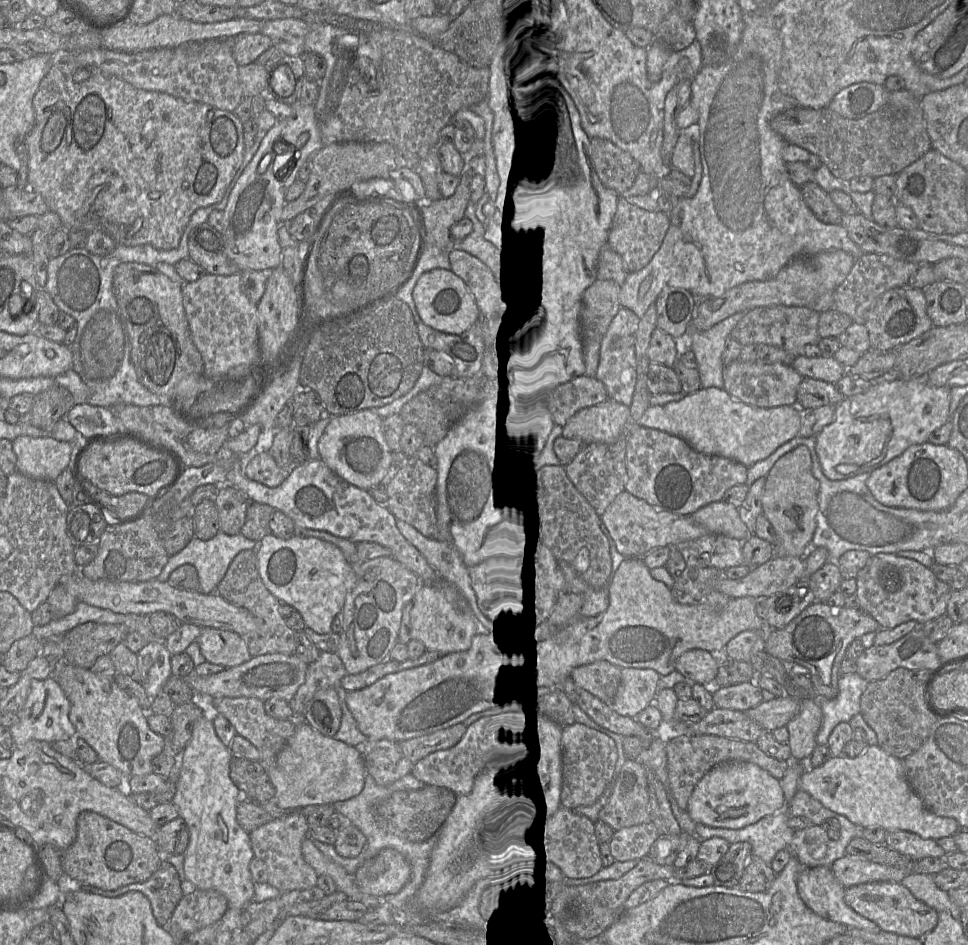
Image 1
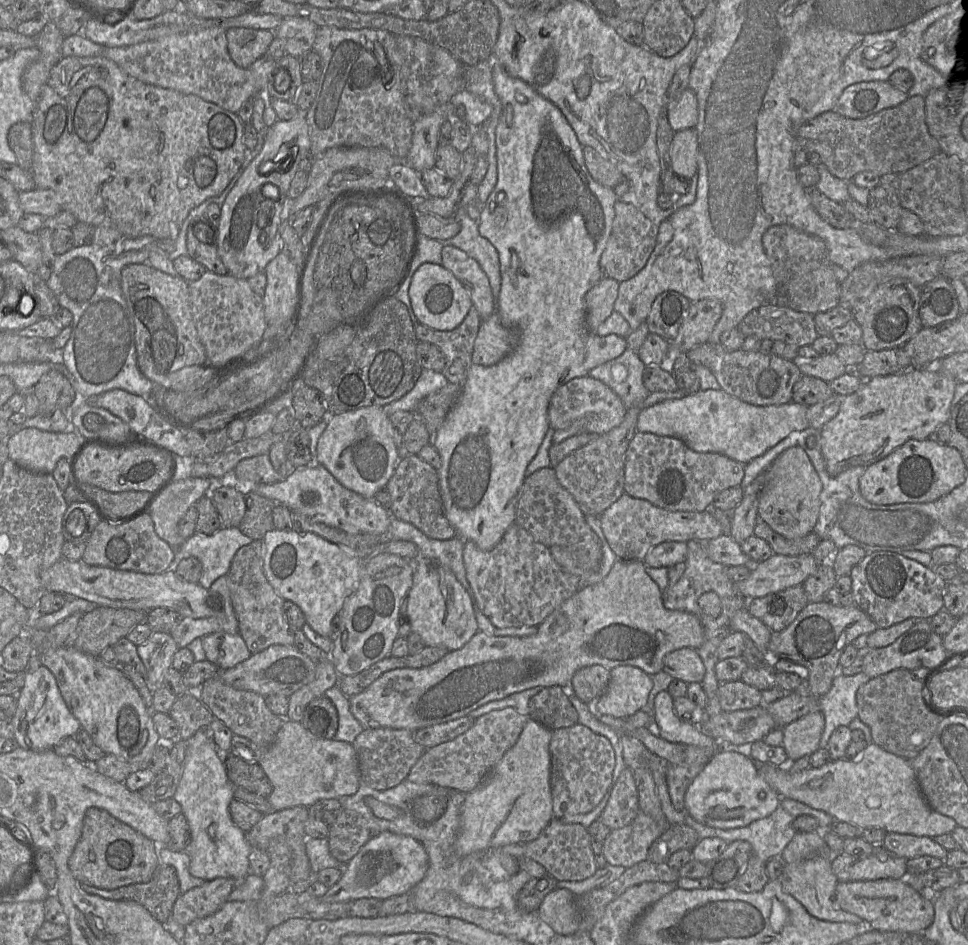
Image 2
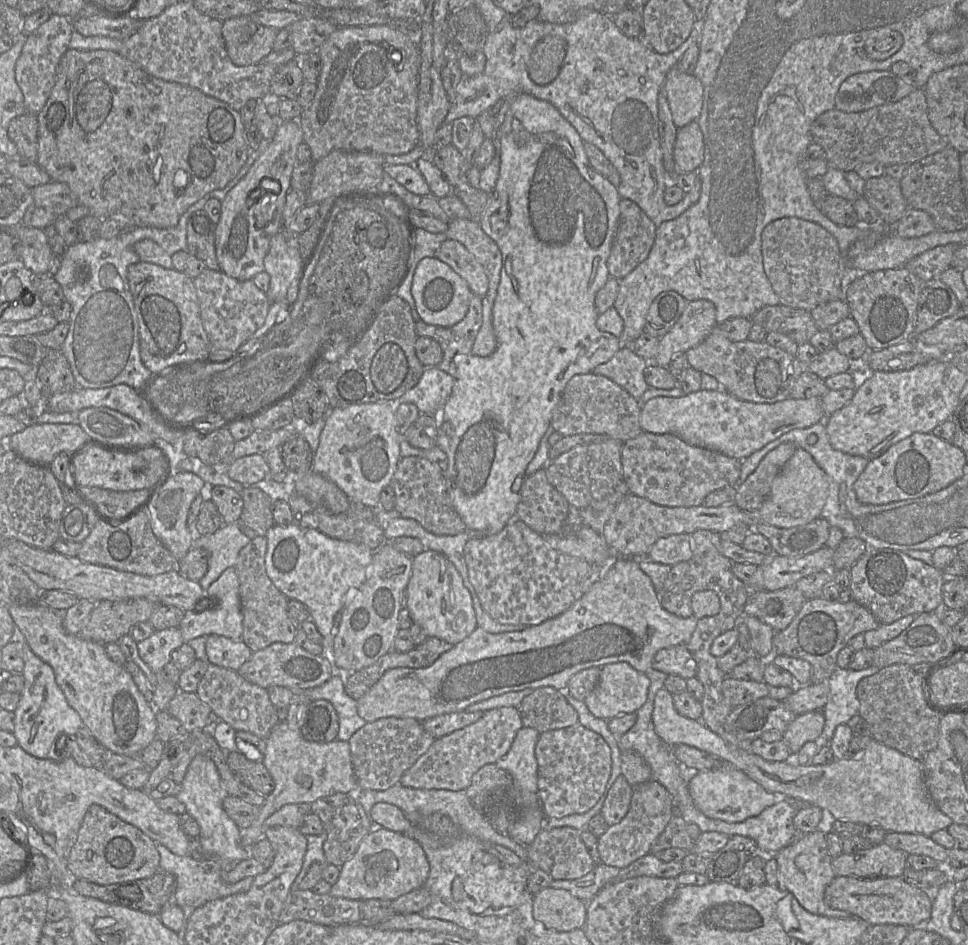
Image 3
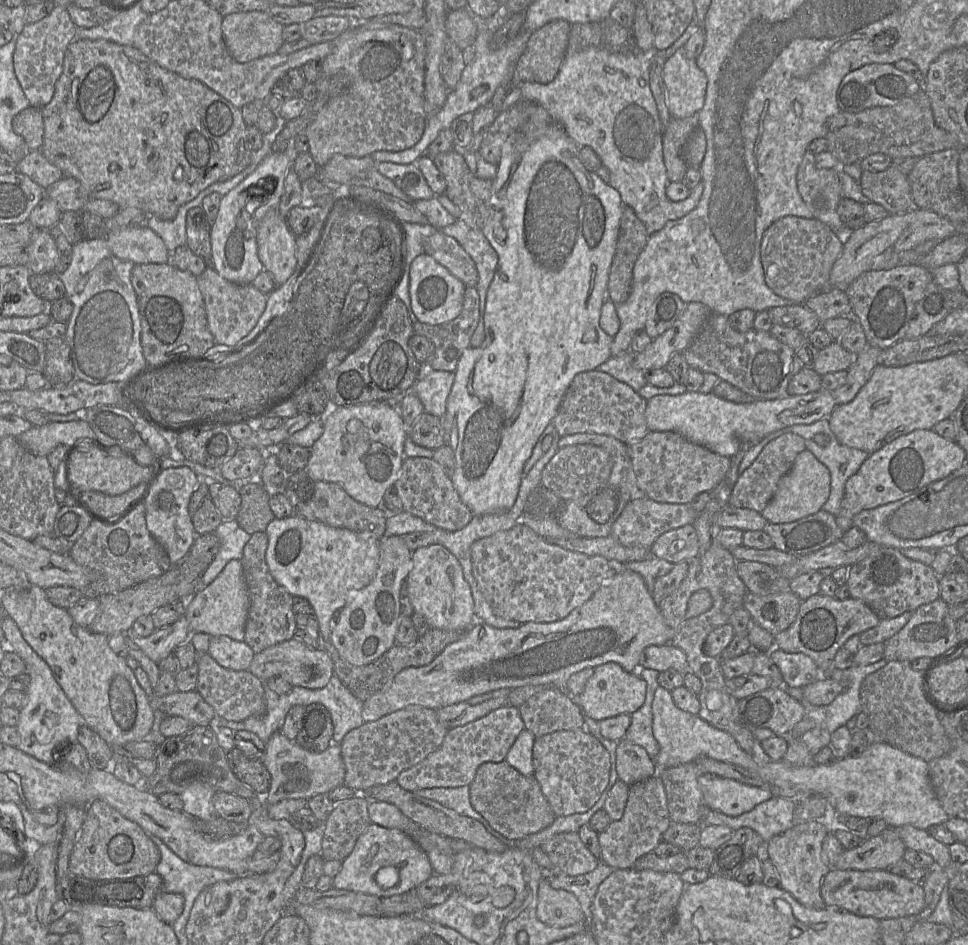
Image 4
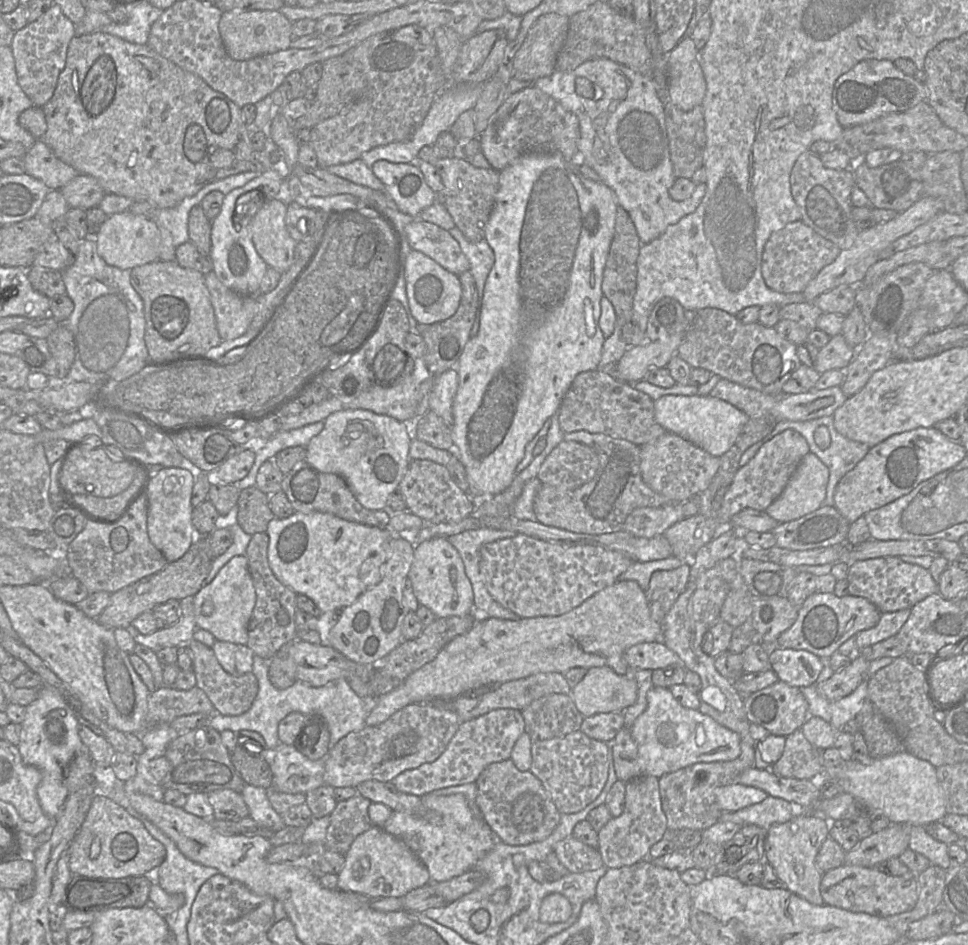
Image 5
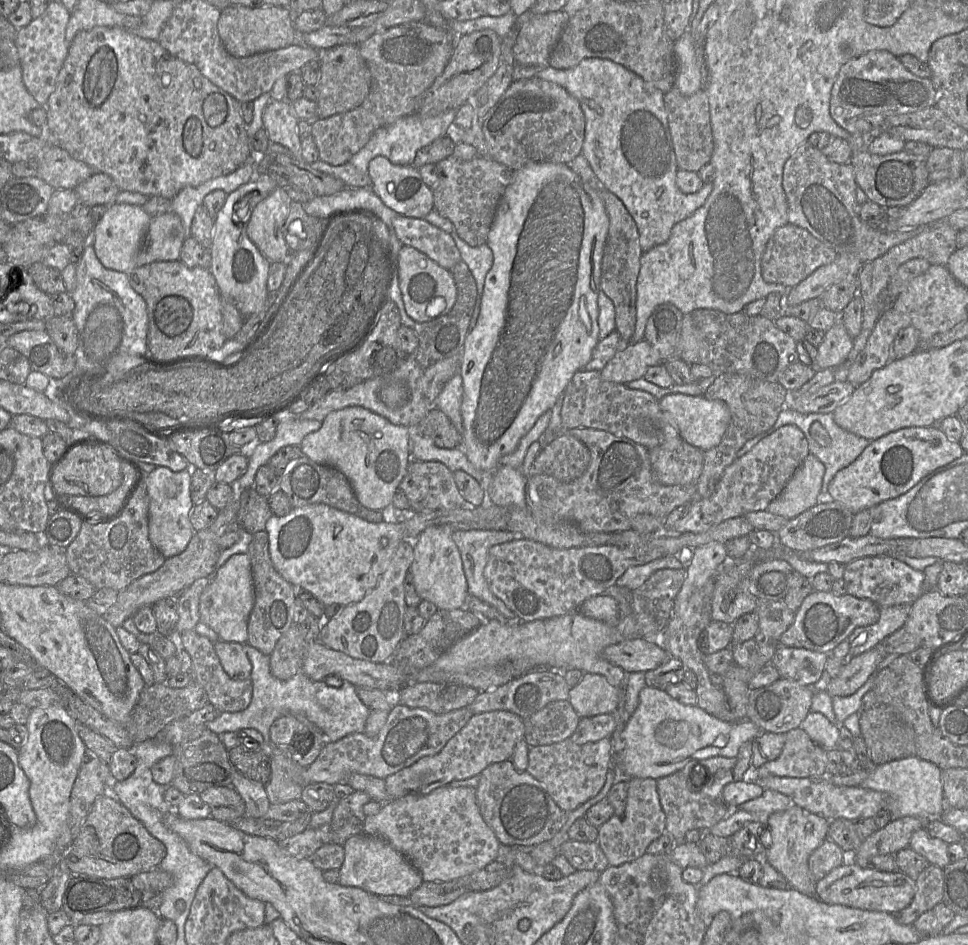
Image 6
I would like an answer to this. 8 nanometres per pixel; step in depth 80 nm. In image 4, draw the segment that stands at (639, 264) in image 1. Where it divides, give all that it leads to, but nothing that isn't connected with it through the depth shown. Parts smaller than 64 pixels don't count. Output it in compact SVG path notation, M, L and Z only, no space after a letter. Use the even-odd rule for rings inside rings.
M623 205L619 237L607 286L607 299L614 304L623 303L628 299L632 288L634 265L649 237L644 223L634 210Z

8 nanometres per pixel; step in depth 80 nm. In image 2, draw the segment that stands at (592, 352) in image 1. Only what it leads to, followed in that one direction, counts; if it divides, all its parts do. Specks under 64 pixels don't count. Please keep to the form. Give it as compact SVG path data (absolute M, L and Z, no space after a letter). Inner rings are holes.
M604 276L585 295L585 320L588 329L596 333L598 327L614 311L619 282Z

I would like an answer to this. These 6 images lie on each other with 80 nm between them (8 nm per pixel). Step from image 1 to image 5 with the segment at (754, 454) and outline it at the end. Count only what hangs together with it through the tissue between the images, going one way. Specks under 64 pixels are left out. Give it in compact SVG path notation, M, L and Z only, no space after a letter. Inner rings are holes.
M840 386L806 393L781 395L771 410L776 421L806 421L824 416L832 416L847 397ZM664 395L654 401L655 420L667 432L676 434L712 456L720 457L734 444L748 416L732 404L710 395Z

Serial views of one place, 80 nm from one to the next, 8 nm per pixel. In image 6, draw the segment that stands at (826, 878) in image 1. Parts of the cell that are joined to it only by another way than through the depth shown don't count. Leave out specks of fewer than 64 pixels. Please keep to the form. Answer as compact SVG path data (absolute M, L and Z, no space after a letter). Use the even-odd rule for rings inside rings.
M791 804L786 810L769 815L765 819L765 825L763 861L781 873L790 888L816 897L816 882L811 878L808 860L812 852L828 837L830 821Z

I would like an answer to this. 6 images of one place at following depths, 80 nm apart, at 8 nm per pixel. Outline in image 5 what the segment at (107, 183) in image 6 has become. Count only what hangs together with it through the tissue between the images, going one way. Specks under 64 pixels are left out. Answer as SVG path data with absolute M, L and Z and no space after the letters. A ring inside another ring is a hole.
M78 174L60 191L70 208L84 210L98 206L106 194L96 178L85 174Z

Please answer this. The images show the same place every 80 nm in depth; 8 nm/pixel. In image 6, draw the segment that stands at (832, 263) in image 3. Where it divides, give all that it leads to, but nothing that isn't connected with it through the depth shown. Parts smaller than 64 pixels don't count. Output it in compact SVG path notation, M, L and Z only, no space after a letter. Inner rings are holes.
M787 223L778 228L768 240L761 260L765 282L793 288L818 268L832 263L837 253L812 236L807 230Z

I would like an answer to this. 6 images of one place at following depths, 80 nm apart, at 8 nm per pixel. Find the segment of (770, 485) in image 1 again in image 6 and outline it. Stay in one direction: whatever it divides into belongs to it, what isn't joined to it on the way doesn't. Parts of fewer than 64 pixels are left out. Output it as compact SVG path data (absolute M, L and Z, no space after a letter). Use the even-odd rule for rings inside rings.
M809 453L766 510L790 520L813 507L821 492L824 473L824 464Z

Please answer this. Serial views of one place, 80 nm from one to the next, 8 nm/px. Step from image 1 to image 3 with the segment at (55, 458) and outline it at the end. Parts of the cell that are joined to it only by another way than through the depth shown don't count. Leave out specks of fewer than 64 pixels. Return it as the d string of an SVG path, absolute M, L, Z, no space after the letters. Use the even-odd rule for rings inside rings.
M36 423L10 436L6 446L30 462L49 466L59 453L72 455L88 438L79 424Z

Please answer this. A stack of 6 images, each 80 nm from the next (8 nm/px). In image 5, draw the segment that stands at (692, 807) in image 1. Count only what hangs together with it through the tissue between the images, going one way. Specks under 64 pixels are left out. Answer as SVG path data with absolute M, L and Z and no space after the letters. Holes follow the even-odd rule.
M731 783L715 789L716 802L722 812L735 812L762 802L768 794L761 789Z

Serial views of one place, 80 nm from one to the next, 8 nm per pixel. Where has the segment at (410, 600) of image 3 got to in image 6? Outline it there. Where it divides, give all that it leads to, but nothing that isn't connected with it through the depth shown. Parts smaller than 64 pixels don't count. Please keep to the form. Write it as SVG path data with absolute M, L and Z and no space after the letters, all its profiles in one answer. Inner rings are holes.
M432 525L414 541L414 558L410 572L416 592L422 600L432 602L440 610L464 608L468 597L462 560L452 538L453 532L454 529L450 525Z

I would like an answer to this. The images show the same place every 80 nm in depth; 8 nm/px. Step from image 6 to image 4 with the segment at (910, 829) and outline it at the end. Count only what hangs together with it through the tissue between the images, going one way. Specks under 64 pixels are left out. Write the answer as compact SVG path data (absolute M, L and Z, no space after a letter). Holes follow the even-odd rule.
M887 828L875 837L850 850L844 850L834 868L839 870L888 870L903 859L906 846L894 828Z

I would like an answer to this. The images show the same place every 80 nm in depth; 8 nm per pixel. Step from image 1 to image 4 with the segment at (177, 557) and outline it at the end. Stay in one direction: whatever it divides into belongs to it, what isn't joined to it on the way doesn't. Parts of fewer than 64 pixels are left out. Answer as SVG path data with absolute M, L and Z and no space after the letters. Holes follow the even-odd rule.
M223 520L214 533L220 540L220 549L202 573L197 591L210 584L230 560L241 560L244 546L251 537L238 525L236 520Z

